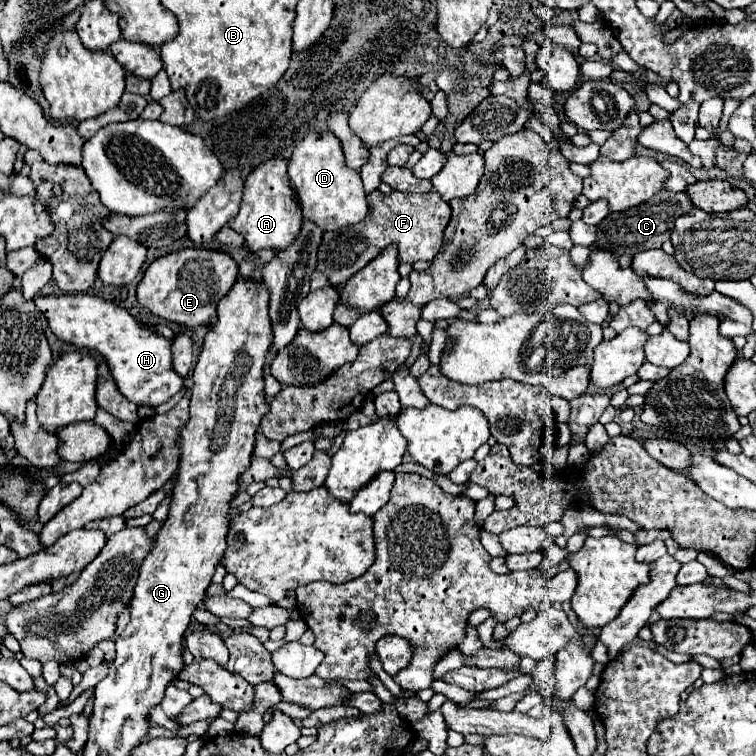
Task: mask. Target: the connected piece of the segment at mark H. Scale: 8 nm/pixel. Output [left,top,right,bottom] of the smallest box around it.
[33,294,183,408]

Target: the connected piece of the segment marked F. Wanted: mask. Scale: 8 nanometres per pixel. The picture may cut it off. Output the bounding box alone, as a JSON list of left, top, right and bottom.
[317,190,451,288]

